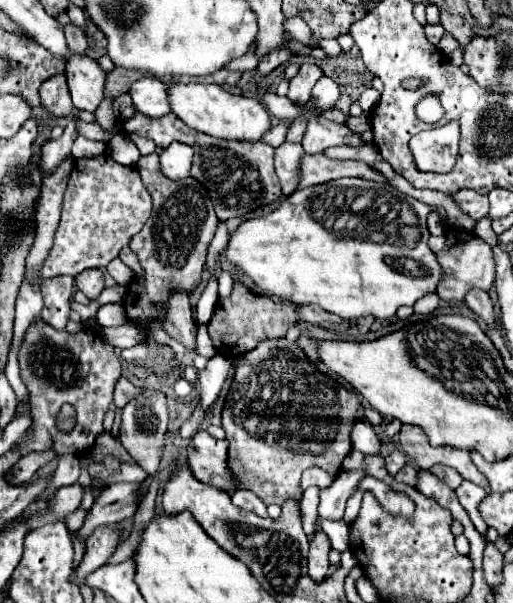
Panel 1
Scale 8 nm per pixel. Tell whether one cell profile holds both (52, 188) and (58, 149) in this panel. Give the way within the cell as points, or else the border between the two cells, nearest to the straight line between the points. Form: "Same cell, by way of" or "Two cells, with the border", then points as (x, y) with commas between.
Two cells, with the border (42, 175), (50, 175), (51, 172), (55, 171), (55, 168), (62, 165), (71, 155)

